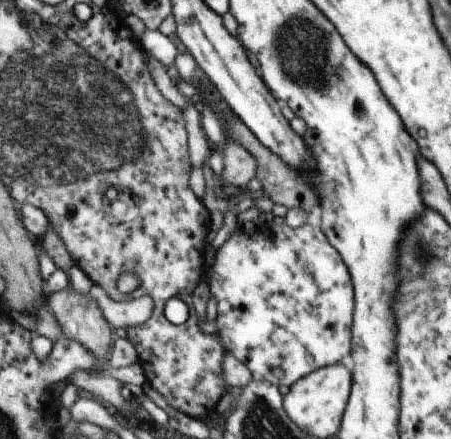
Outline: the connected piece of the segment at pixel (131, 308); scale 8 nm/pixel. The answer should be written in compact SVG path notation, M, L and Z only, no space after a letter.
M94 283L91 288L91 295L96 302L99 302L100 308L104 311L104 316L108 322L116 328L132 328L144 324L154 312L154 300L146 294L139 299L130 302L112 300L106 293L106 290L100 288Z

